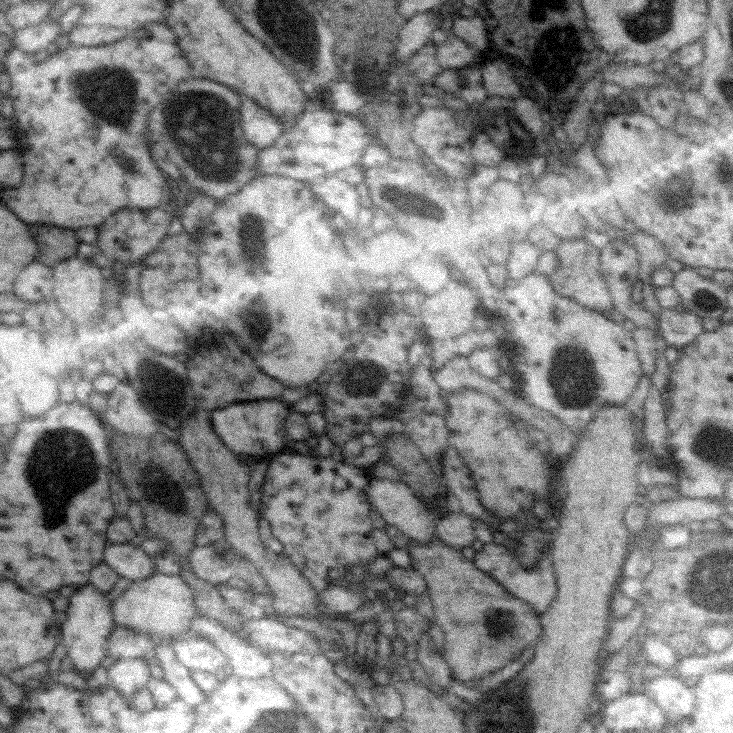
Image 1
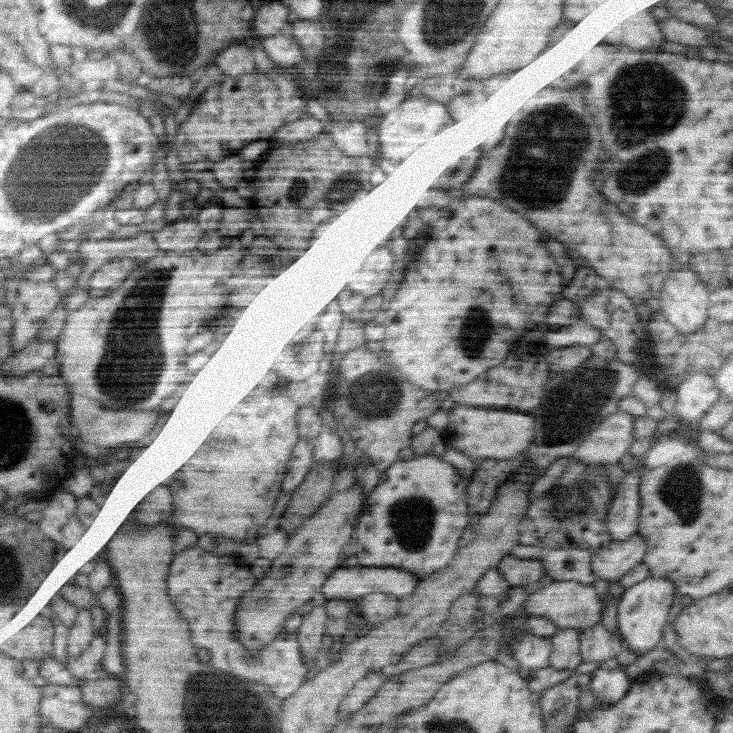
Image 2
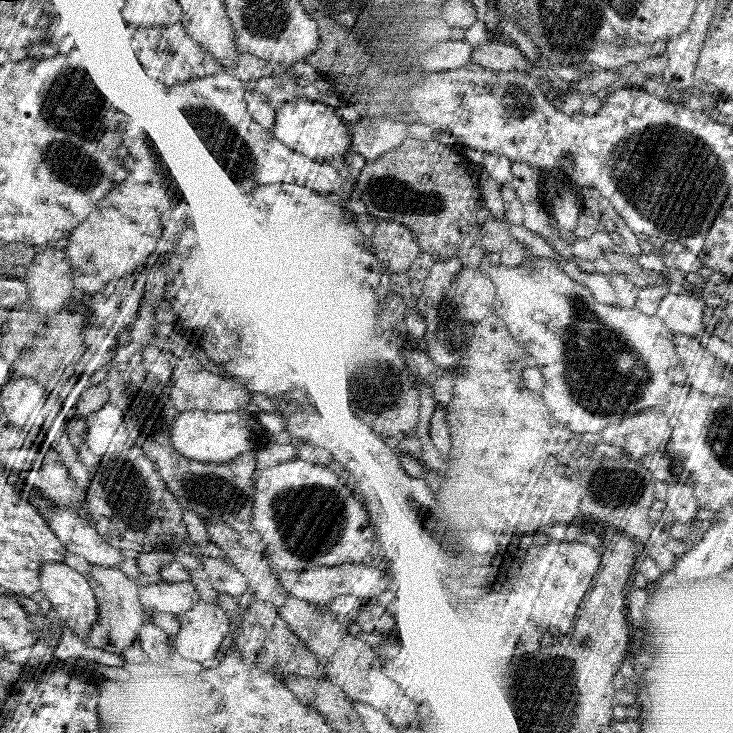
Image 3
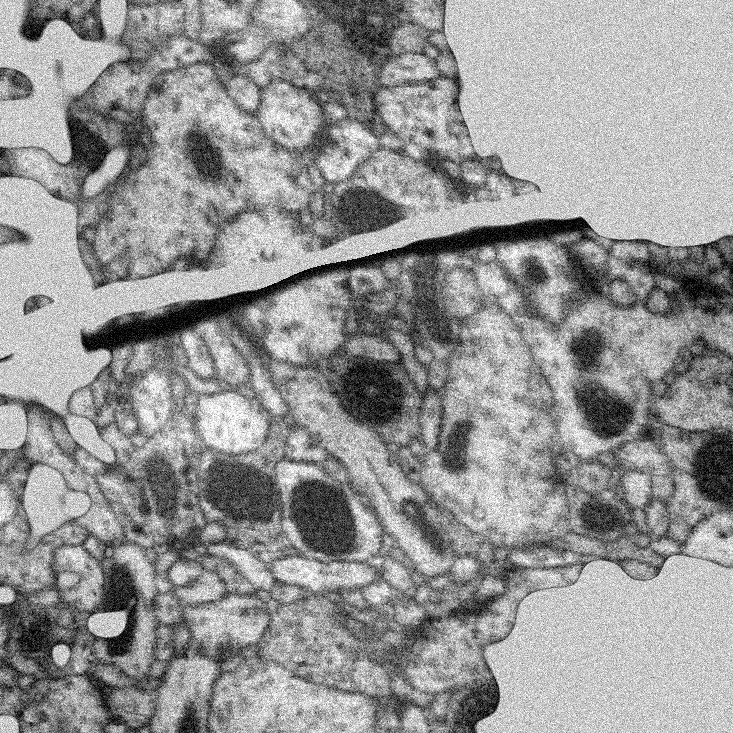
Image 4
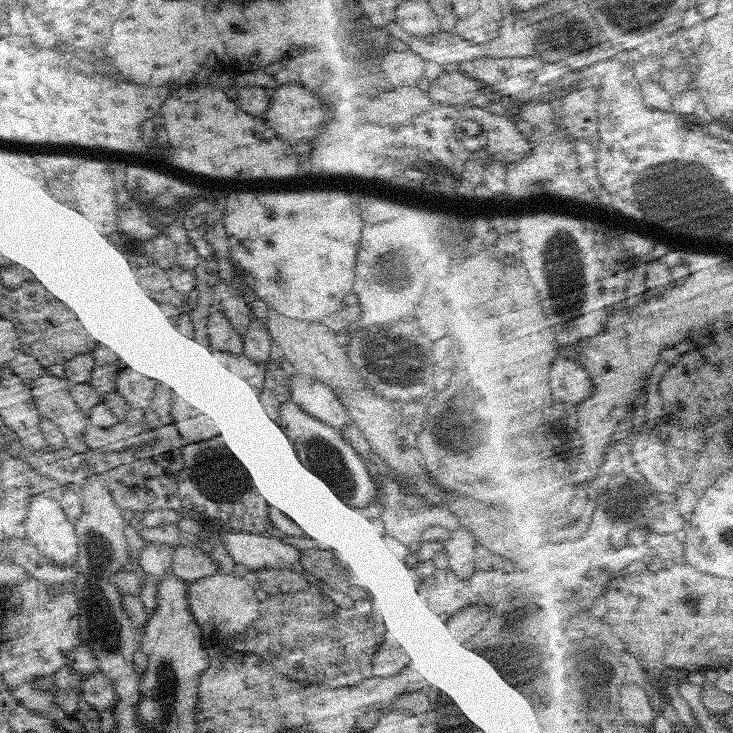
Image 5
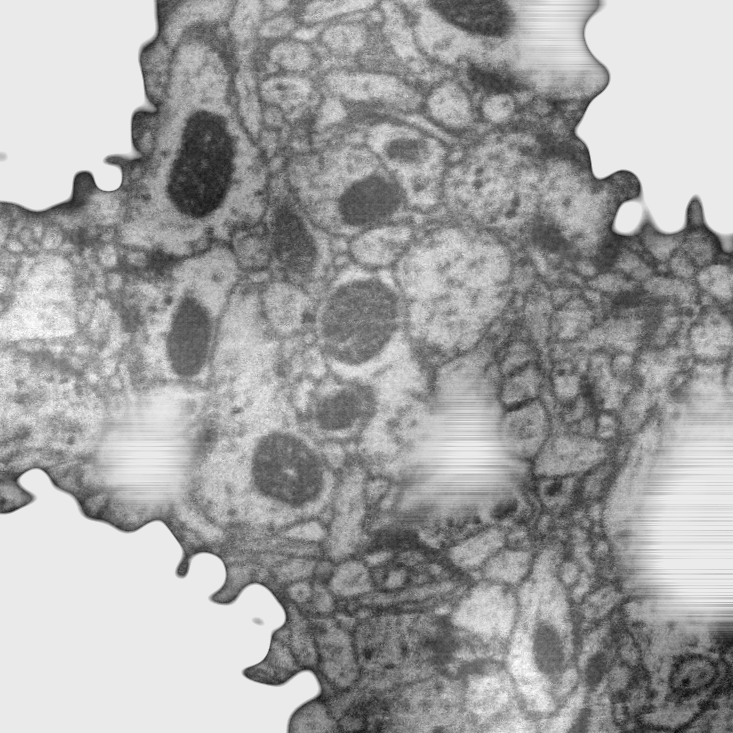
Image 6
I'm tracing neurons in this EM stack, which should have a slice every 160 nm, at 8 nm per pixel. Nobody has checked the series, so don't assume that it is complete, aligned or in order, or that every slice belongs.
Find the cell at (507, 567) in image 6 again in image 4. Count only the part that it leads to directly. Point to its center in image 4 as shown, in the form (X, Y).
(208, 588)

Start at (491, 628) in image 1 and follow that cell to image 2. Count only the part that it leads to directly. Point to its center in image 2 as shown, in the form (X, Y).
(311, 556)

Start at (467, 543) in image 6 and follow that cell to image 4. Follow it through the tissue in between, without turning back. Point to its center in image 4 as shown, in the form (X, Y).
(294, 570)

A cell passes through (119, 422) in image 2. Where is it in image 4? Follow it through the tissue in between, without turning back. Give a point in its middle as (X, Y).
(643, 455)

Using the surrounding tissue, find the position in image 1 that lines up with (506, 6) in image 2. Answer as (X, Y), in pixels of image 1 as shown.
(227, 11)

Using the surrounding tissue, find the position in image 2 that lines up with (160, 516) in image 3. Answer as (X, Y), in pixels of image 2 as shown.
(556, 513)

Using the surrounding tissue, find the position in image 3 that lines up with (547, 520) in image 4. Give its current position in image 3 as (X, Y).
(553, 504)

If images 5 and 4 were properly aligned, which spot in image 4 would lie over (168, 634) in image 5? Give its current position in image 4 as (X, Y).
(189, 648)

